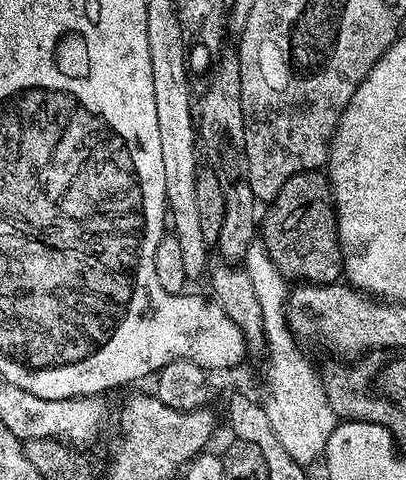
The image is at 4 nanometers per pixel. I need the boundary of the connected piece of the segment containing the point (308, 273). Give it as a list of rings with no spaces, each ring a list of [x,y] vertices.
[[[325,171],[301,172],[284,186],[280,194],[269,201],[266,217],[260,220],[260,239],[268,250],[268,258],[276,262],[276,270],[290,282],[309,282],[312,284],[337,284],[343,279],[342,247],[338,241],[338,214],[334,210],[334,189]]]

